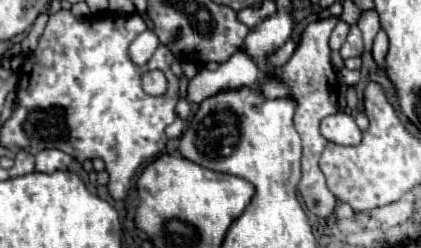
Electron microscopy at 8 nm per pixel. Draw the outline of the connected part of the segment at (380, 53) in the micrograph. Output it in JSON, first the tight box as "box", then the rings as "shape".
{"box":[371,29,389,67],"shape":[[[381,29],[381,31],[377,33],[377,37],[375,37],[375,41],[373,41],[373,49],[371,49],[371,55],[373,55],[373,59],[375,59],[375,63],[377,63],[379,67],[381,67],[381,65],[383,65],[383,61],[385,61],[387,45],[389,45],[387,35],[385,35],[385,31]]]}

